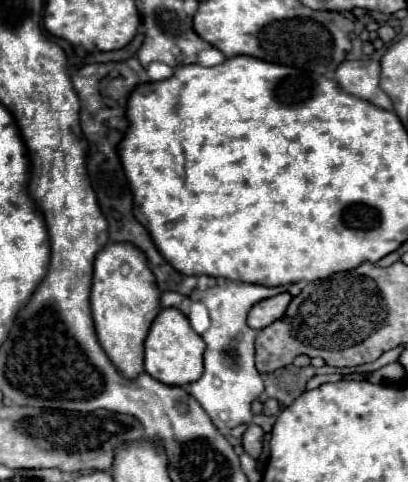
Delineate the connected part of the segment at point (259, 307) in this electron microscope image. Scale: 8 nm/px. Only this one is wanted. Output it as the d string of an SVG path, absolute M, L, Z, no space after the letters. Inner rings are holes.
M280 293L276 297L270 297L270 299L256 303L248 313L248 325L252 329L264 329L270 323L278 321L284 315L290 299L292 299L290 293Z

